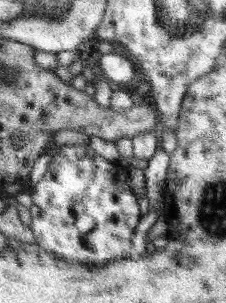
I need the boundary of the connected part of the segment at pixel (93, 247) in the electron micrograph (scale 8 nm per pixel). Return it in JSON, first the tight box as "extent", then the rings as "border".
{"extent":[30,145,141,263],"border":[[[67,145],[55,151],[47,173],[31,190],[33,208],[30,210],[30,224],[35,242],[41,249],[48,250],[57,258],[70,263],[105,263],[131,257],[131,240],[135,227],[141,221],[137,197],[133,195],[129,179],[122,163],[107,161],[93,152],[87,145]]]}

